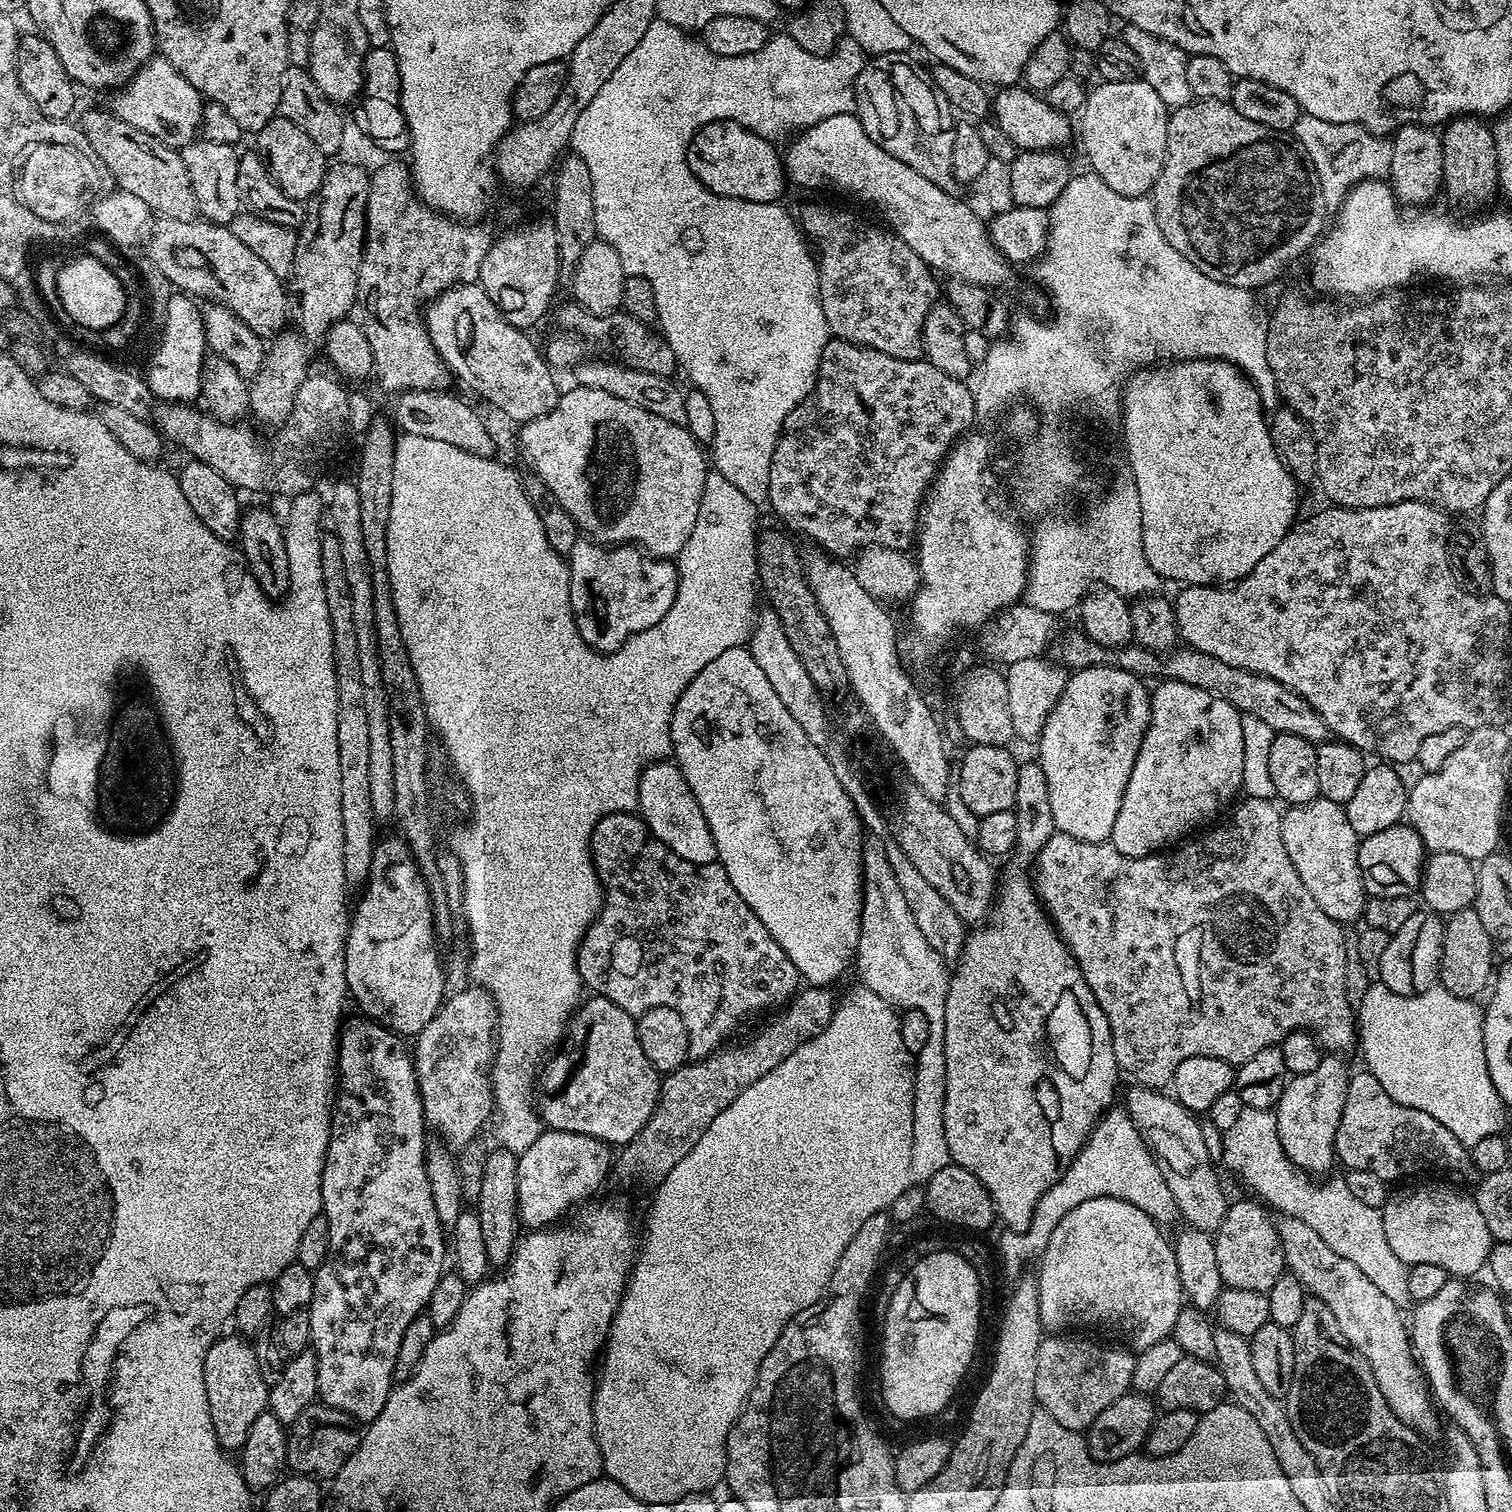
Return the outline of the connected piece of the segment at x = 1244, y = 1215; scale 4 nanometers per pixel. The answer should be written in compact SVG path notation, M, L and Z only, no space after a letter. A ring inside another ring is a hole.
M1252 1200L1229 1203L1226 1218L1222 1218L1222 1226L1214 1234L1218 1274L1227 1287L1266 1294L1270 1286L1274 1286L1274 1282L1278 1282L1278 1278L1285 1275L1282 1242L1278 1238L1273 1213L1269 1212Z

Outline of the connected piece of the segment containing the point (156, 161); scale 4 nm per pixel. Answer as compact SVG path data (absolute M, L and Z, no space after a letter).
M92 108L78 119L80 133L94 146L94 154L108 167L108 175L115 187L121 192L134 194L142 198L146 206L157 217L178 222L190 222L197 219L194 186L190 186L190 174L186 174L186 162L183 155L169 144L163 144L158 138L122 122L111 111Z

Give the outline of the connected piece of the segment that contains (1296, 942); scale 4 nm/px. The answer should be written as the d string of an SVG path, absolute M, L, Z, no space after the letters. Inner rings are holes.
M1244 798L1241 801L1236 809L1233 807L1227 813L1228 820L1221 819L1212 826L1217 828L1209 827L1200 834L1205 836L1197 835L1171 850L1153 852L1150 856L1123 856L1118 854L1111 842L1091 844L1058 830L1050 842L1040 848L1039 856L1035 857L1034 887L1040 903L1052 917L1064 944L1071 950L1082 978L1086 978L1086 986L1090 986L1098 1006L1102 1006L1102 1014L1106 1014L1117 1069L1123 1075L1125 1072L1133 1076L1136 1079L1133 1081L1145 1088L1167 1089L1174 1078L1178 1062L1186 1058L1222 1058L1222 1062L1239 1066L1246 1062L1246 1058L1258 1054L1258 1050L1277 1047L1294 1030L1312 1033L1325 1053L1357 1051L1356 1012L1353 1001L1352 1004L1348 1001L1350 944L1344 941L1345 929L1337 920L1322 914L1322 906L1310 898L1310 890L1306 890L1302 878L1298 878L1298 870L1294 870L1290 854L1286 854L1286 842L1282 842L1281 809L1276 809L1272 800Z

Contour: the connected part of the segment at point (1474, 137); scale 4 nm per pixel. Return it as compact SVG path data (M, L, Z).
M1457 116L1443 125L1440 141L1444 175L1443 195L1448 195L1449 202L1457 204L1464 212L1486 207L1488 200L1498 196L1500 187L1496 143L1492 137L1491 127L1478 116Z

